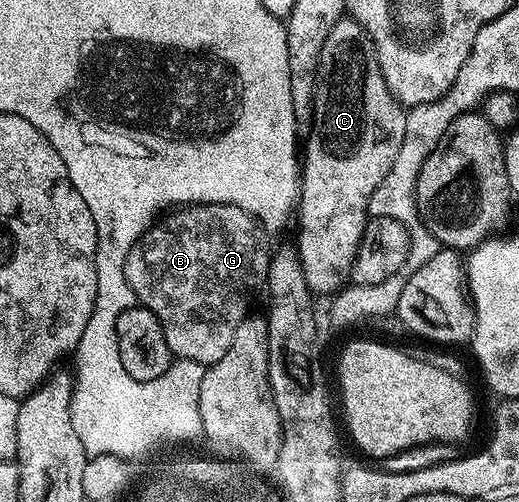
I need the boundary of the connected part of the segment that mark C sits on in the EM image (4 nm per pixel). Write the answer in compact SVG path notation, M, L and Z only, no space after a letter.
M342 17L338 23L327 33L327 41L323 41L323 53L319 57L319 69L317 70L317 84L313 90L313 123L307 129L309 140L303 143L303 166L301 170L301 186L299 188L299 219L301 215L301 232L297 235L297 244L295 250L297 258L301 260L301 271L306 276L306 283L310 292L321 295L332 296L334 293L342 290L350 282L353 273L353 262L359 249L359 241L365 232L365 224L369 215L369 202L371 193L379 189L379 181L387 177L387 169L391 169L391 164L395 162L395 157L399 153L399 145L403 145L403 133L407 129L405 116L406 108L391 93L387 81L383 77L383 69L377 60L377 54L373 48L373 42L367 32L357 24L356 19L352 17Z

